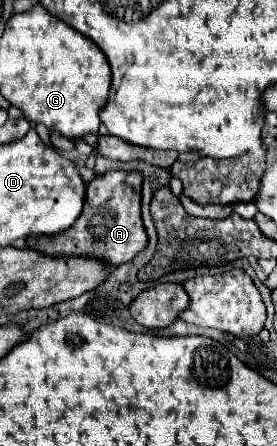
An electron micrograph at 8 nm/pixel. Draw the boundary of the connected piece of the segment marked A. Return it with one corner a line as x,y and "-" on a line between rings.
107,172
87,184
85,206
77,222
57,236
35,236
31,248
45,256
89,256
99,258
117,268
133,260
147,246
147,232
141,220
141,174
139,172

